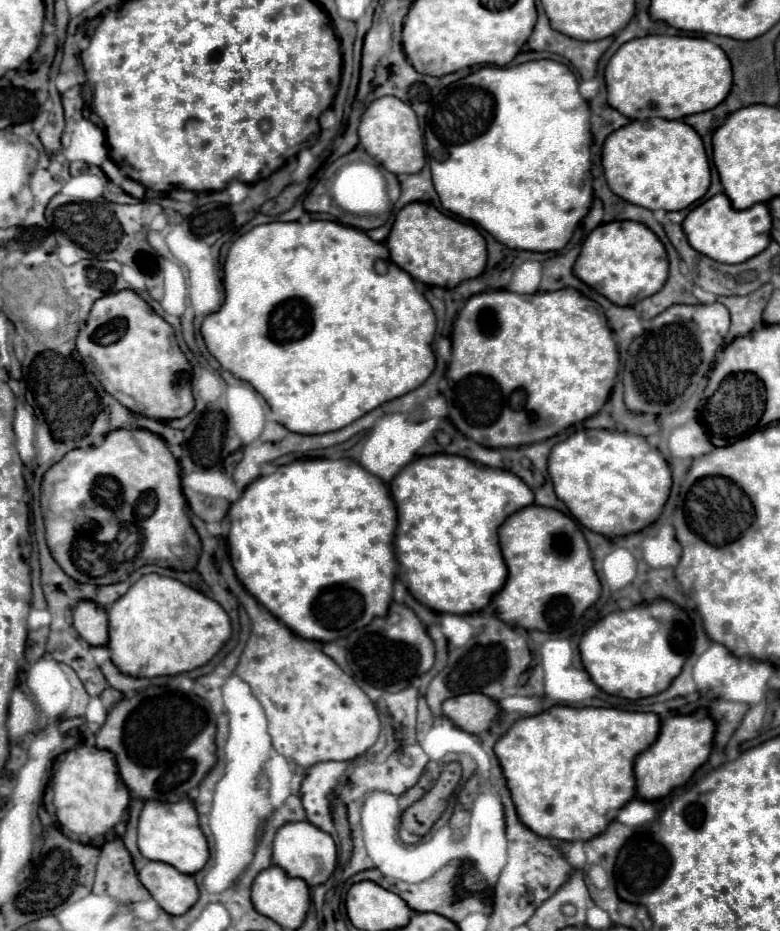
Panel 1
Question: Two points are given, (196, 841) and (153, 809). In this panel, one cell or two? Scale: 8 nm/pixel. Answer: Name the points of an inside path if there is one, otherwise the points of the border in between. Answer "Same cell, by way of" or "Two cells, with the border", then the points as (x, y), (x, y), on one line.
Same cell, by way of (172, 825)

